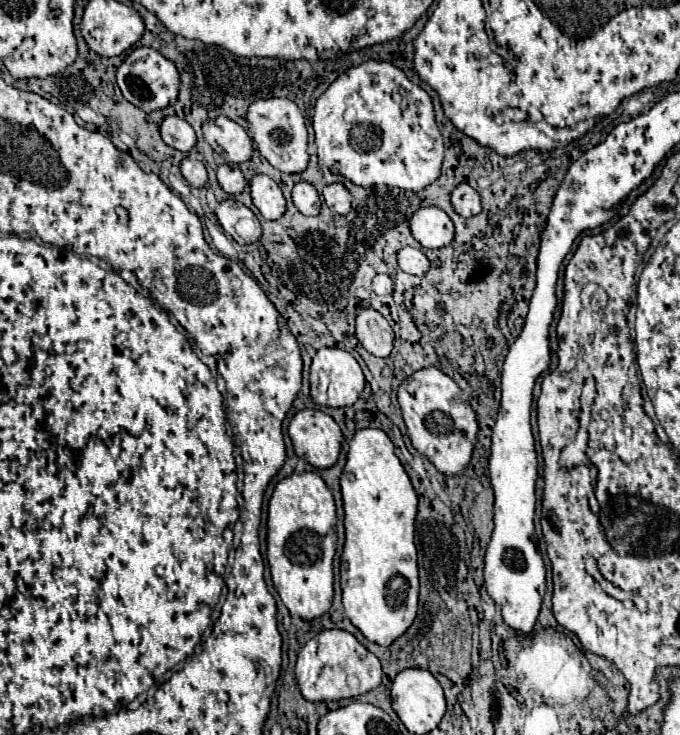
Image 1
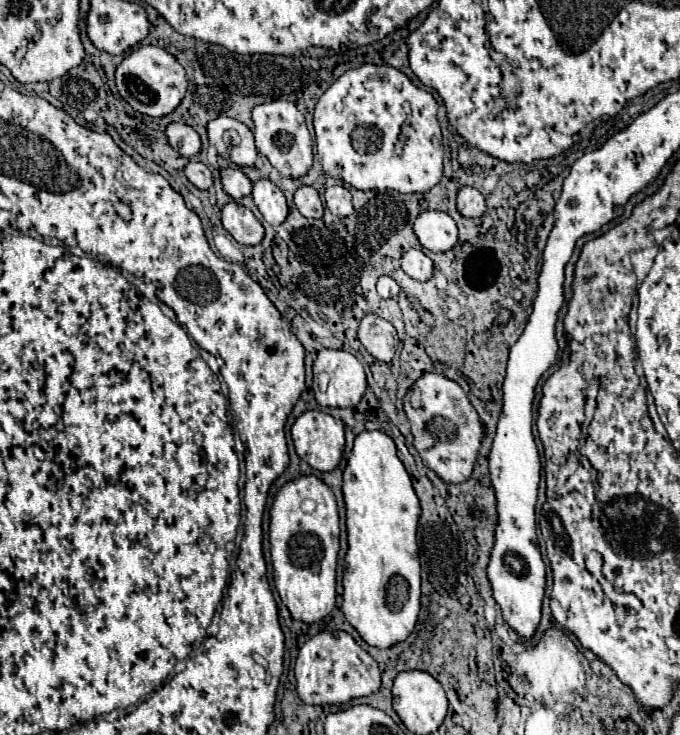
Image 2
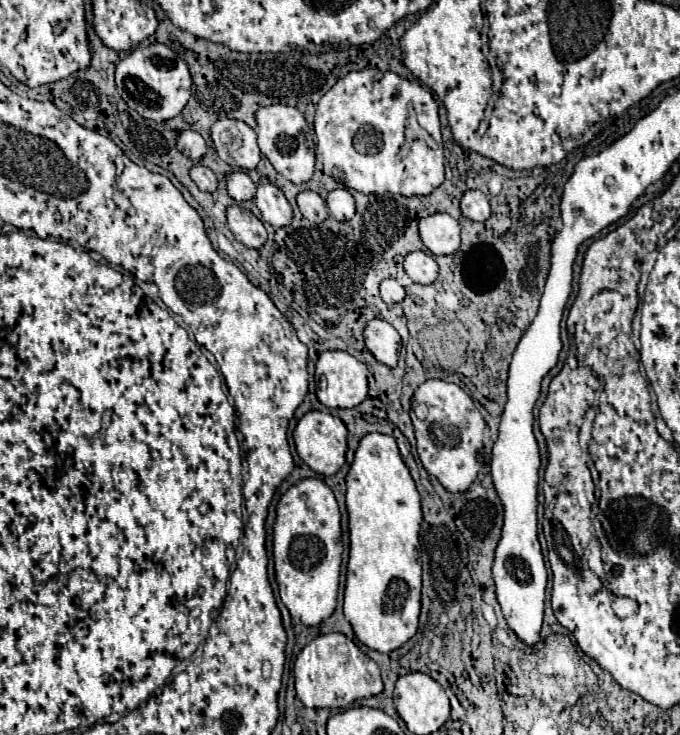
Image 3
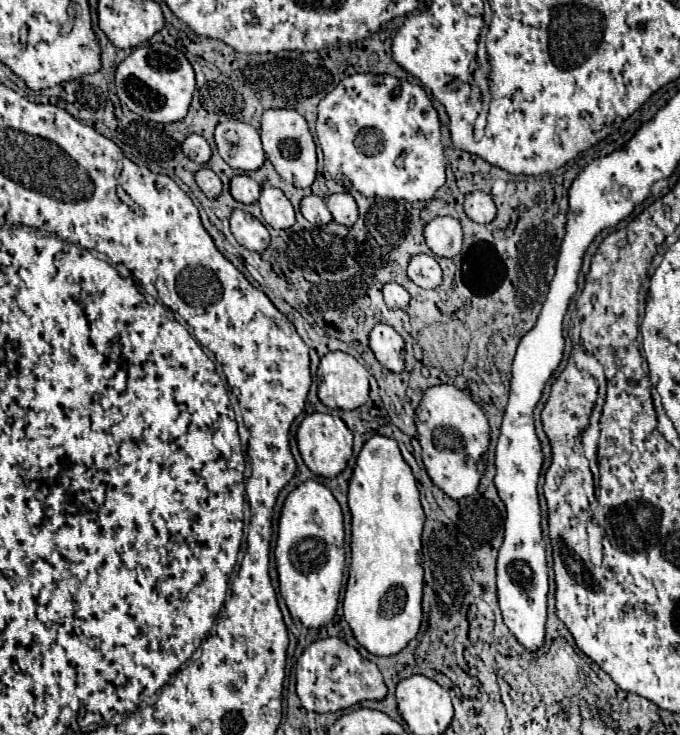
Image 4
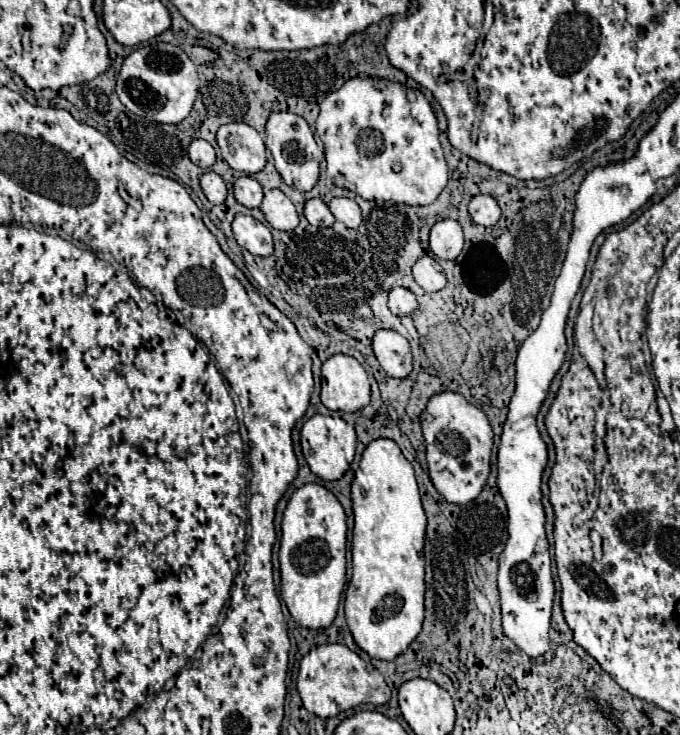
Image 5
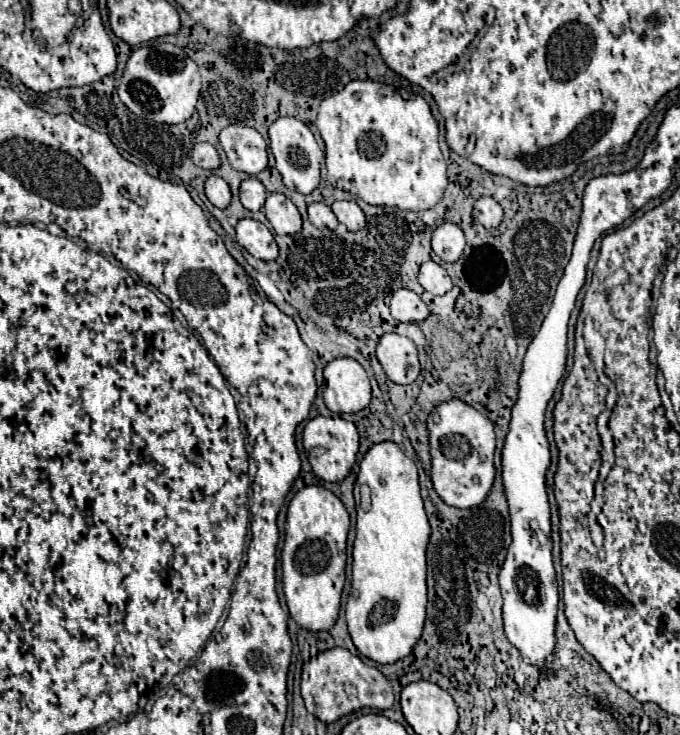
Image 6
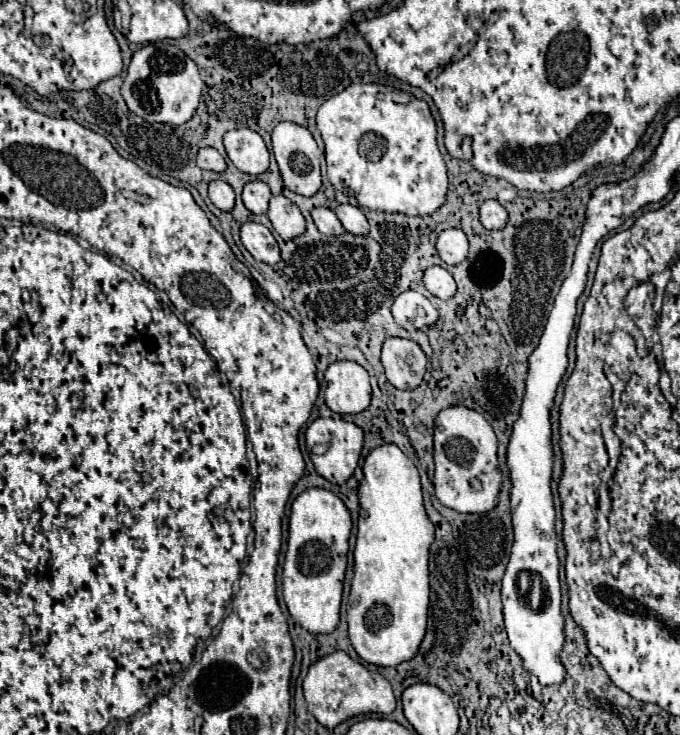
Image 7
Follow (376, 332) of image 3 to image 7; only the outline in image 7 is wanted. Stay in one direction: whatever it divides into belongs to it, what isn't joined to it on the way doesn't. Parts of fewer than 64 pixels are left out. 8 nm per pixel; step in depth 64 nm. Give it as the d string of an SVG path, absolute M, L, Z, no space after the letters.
M388 338L382 348L382 364L388 382L398 390L416 390L426 374L426 354L404 338Z

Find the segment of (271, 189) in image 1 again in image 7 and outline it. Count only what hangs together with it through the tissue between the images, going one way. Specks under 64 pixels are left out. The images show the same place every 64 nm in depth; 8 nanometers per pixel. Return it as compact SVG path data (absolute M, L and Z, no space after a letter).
M274 196L270 200L270 210L268 210L268 218L274 226L274 230L284 238L284 240L292 240L298 238L306 232L306 220L302 216L302 212L296 208L296 204L292 204L288 198Z

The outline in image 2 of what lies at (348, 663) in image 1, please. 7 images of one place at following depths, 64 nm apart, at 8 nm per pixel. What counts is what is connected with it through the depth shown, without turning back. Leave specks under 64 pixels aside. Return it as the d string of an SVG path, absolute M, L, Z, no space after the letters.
M340 630L320 632L310 638L298 652L294 674L296 692L304 704L346 704L352 698L368 696L380 690L378 662L362 650L350 634Z

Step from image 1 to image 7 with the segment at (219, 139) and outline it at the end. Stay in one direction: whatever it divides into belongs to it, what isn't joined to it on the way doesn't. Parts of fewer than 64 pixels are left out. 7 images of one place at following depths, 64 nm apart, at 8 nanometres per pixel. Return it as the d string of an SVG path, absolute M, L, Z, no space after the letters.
M240 128L224 134L224 146L228 158L240 172L262 174L270 166L268 148L258 132L250 128Z

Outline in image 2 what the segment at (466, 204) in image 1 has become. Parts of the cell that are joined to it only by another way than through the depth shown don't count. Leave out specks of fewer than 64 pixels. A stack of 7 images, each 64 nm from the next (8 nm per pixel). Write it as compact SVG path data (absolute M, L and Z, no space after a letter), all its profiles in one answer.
M468 186L458 192L458 212L466 218L480 218L486 214L486 200L480 190Z

